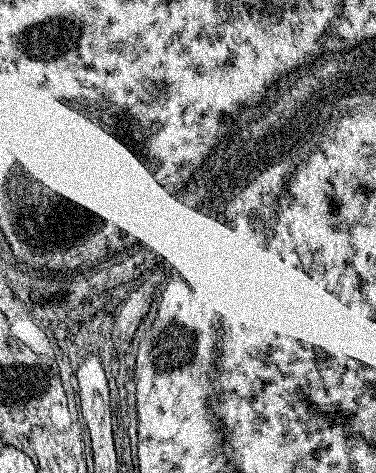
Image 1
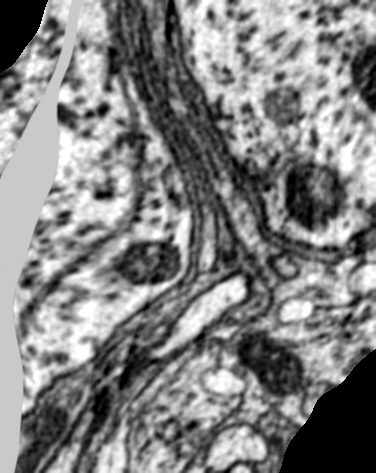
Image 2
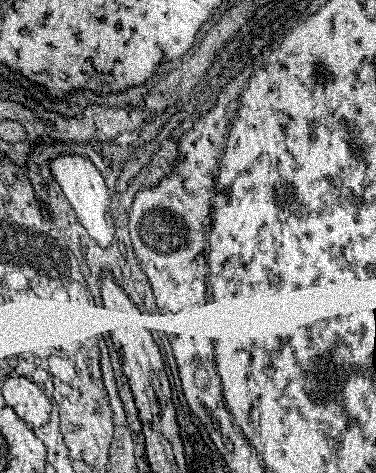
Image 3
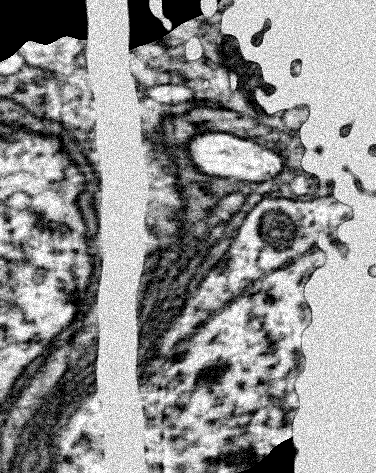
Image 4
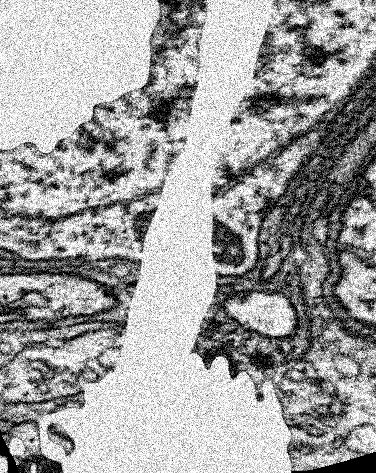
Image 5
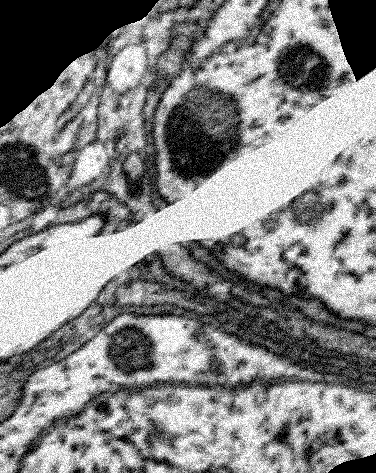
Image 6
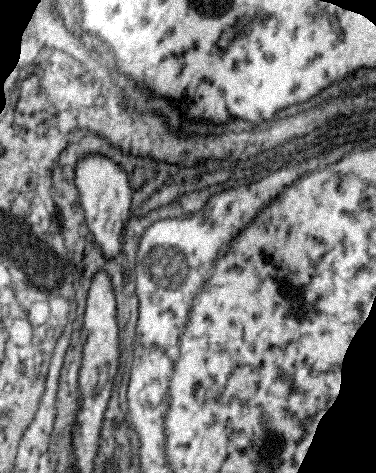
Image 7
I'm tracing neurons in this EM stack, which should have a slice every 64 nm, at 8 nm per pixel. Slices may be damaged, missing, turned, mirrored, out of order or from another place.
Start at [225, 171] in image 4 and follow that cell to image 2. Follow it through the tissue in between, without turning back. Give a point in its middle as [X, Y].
[201, 312]

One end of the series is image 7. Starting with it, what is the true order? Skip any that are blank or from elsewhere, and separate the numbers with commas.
7, 3, 5, 4, 2, 6, 1

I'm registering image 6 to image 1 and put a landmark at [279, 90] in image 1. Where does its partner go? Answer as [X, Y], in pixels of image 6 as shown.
[357, 335]

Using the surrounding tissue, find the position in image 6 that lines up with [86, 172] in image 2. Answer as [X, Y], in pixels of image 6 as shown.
[231, 423]

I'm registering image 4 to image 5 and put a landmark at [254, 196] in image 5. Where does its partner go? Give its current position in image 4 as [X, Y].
[227, 272]

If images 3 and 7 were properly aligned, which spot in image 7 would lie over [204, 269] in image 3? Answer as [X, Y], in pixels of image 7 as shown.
[186, 327]

